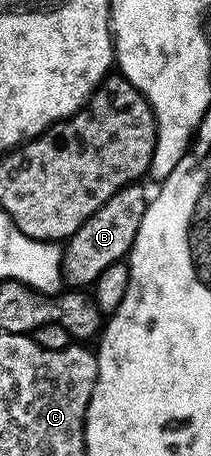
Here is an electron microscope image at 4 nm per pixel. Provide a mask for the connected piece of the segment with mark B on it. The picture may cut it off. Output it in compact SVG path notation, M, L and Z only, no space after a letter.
M140 182L129 183L119 193L115 193L69 239L64 240L61 253L61 278L70 288L89 289L93 282L107 269L107 265L122 262L128 256L135 241L135 233L139 233L139 225L143 225L143 213L147 213L150 196L145 195Z

